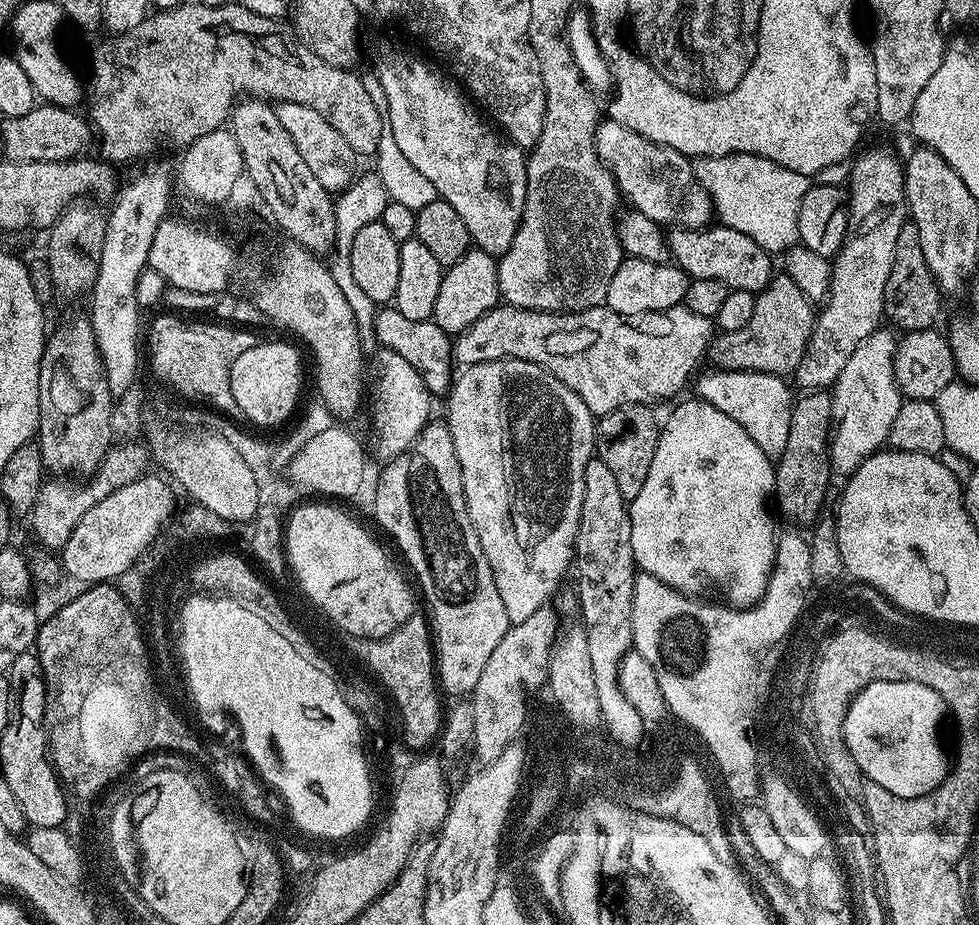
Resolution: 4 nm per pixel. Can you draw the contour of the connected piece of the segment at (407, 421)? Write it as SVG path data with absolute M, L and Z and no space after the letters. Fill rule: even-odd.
M393 348L375 349L376 353L370 356L370 400L372 396L372 428L376 431L376 452L381 456L381 461L387 462L392 460L400 452L405 452L409 446L418 438L418 434L424 425L429 423L432 412L433 393L428 391L426 382L418 374L418 370L414 370L414 366L410 366L410 362L406 362L406 358L402 358L402 354L398 354Z

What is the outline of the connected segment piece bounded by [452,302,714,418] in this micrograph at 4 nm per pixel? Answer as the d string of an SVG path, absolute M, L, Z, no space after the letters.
M503 302L496 305L465 332L457 332L452 346L452 358L457 365L467 366L495 360L529 360L542 366L558 382L570 386L582 402L599 418L627 404L655 405L655 400L668 400L693 379L696 367L703 361L714 339L714 324L702 314L694 314L686 307L661 312L647 312L637 316L623 316L607 306L587 308L581 312L535 312Z

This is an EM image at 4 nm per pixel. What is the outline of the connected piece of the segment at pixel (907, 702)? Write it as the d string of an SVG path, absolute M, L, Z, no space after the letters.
M874 681L849 702L844 742L865 780L886 786L898 798L918 798L934 790L949 772L950 760L940 745L945 702L928 685L912 681Z

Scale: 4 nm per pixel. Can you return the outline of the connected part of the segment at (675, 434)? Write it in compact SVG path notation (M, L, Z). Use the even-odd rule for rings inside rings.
M691 399L682 401L669 414L668 421L666 419L663 421L658 438L658 450L654 450L654 462L650 462L650 474L646 474L646 483L642 485L638 498L634 498L628 506L630 546L634 550L636 567L640 572L666 582L666 586L677 588L678 591L686 592L690 596L703 597L705 594L711 594L713 597L723 598L732 606L751 606L764 596L764 590L776 561L778 531L776 532L776 524L768 513L768 504L770 508L776 486L774 462L769 456L762 454L762 446L758 446L758 442L754 442L754 438L750 438L750 434L746 434L746 430L742 430L742 426L738 426L734 418L730 418L730 414L718 410L718 406L710 406L710 402L705 400Z

